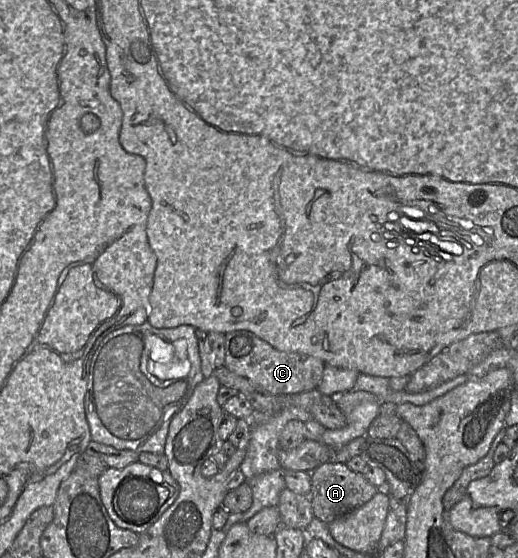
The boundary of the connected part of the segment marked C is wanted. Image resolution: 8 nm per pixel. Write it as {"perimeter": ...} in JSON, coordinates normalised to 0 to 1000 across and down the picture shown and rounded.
{"perimeter":[[[481,593],[434,597],[432,656],[527,708],[568,708],[600,701],[616,690],[627,651],[610,640],[539,629]]]}

